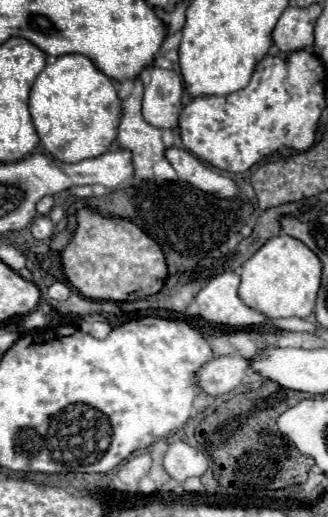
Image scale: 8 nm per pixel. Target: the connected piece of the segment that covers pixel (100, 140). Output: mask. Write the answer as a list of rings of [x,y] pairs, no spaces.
[[[62,55],[48,63],[30,89],[30,115],[48,153],[76,163],[106,153],[116,139],[120,101],[112,81],[84,55]]]

